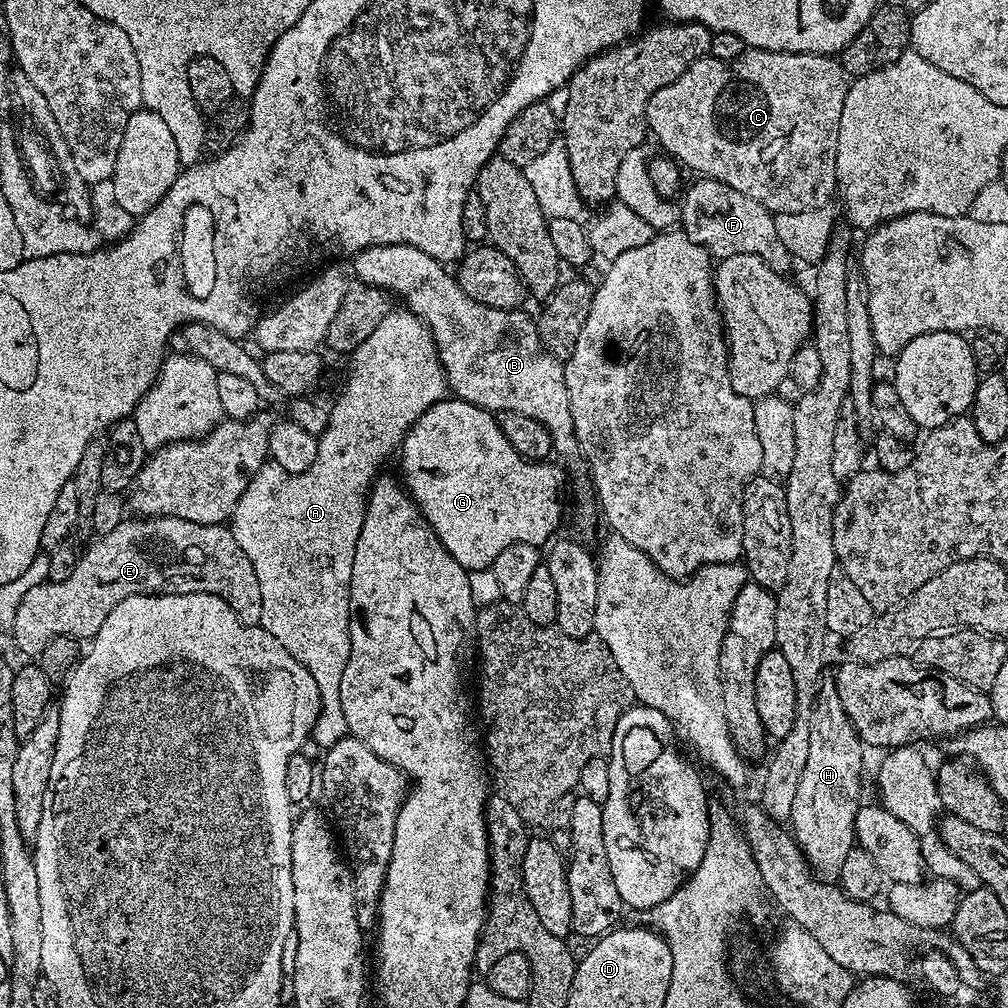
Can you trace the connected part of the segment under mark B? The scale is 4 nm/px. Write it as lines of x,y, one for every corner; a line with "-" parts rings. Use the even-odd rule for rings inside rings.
376,244
373,248
356,253
351,264
359,283
367,284
369,288
382,288
393,297
400,296
404,303
401,305
419,316
432,329
436,351
440,353
440,365
444,367
444,379
456,400
465,400
479,408
487,408
493,414
527,414
548,431
555,455
575,457
579,453
580,443
576,441
574,434
574,418
570,418
570,398
566,394
564,364
544,349
531,315
528,317
524,310
495,308
474,302
474,298
467,296
462,286
458,286
455,275
445,265
430,258
430,254
422,254
422,250
414,246

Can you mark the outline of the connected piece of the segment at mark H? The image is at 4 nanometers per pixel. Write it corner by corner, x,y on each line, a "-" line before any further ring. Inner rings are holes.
829,700
828,708
821,707
812,721
806,770
802,770
802,778
798,778
798,791
794,794
794,806
789,816
796,845
803,850
805,860
820,874
839,873
842,862
846,862
846,854
850,854
856,844
856,814
862,807
860,763
865,752
860,735
842,710
840,701

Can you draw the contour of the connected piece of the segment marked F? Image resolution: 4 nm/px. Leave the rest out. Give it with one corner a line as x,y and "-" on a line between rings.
696,178
687,188
688,185
682,192
684,201
678,204
685,236
708,249
713,257
723,258
736,252
745,252
762,258
776,272
791,273
794,259
779,241
774,228
774,215
766,206
754,202
754,198
746,198
746,194
738,194
738,190
717,180

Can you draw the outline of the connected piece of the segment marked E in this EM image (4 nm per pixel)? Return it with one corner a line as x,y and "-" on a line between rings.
145,516
143,518
126,518
118,526
114,526
114,530
110,530
110,534
93,539
93,544
89,546
85,552
79,553
74,572
70,574
70,578
66,578
66,582
54,582
48,580
44,584
36,584
33,588
28,588
24,592
24,597
16,604
16,609
12,612
12,640
16,643
16,648
20,652
25,652
25,657
36,658
54,638
59,636
73,636
75,640
81,642
91,641
92,637
98,634
98,630
102,626
102,622
106,622
106,618
110,614
110,610
114,610
114,606
118,606
118,602
122,602
131,596
170,596
173,598
211,598
217,596
222,598
230,606
230,610
234,610
234,614
243,624
259,625
260,615
262,614
262,598
261,591
258,590
258,574
254,574
254,566
250,562
250,558
246,558
246,550
242,550
242,546
238,546
238,542
232,536
231,527
224,524
199,524
198,522
186,522
182,518
170,518
169,516

